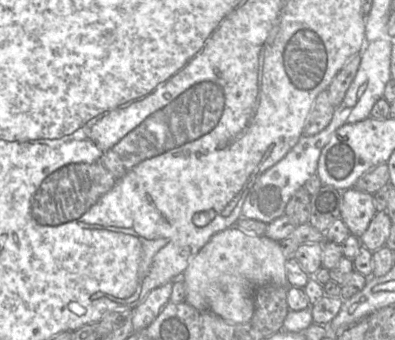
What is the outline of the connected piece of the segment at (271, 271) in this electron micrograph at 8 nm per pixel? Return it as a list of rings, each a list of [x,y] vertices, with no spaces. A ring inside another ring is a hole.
[[[237,226],[216,233],[191,259],[181,275],[185,287],[185,302],[199,312],[210,311],[230,323],[244,324],[254,314],[253,293],[259,286],[271,284],[290,287],[286,275],[286,258],[279,242],[264,236],[249,235]]]

